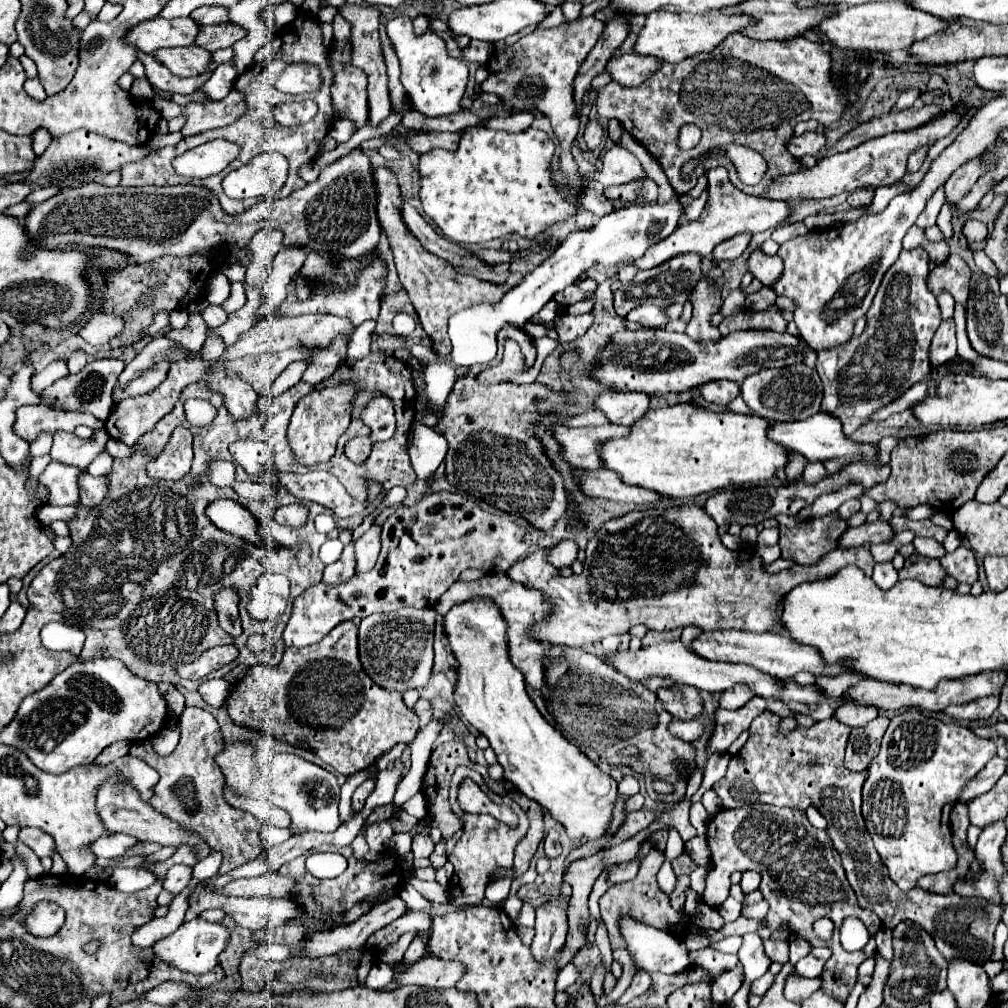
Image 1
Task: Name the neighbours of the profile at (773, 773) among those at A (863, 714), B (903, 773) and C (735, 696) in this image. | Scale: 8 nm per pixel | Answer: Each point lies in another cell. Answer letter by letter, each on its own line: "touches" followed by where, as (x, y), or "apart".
A: touches (841, 722)
B: touches (874, 844)
C: apart

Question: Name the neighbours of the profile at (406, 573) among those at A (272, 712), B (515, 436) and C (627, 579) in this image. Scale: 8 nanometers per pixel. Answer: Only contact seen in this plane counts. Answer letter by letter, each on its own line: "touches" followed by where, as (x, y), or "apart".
A: touches (322, 638)
B: touches (465, 496)
C: touches (515, 561)

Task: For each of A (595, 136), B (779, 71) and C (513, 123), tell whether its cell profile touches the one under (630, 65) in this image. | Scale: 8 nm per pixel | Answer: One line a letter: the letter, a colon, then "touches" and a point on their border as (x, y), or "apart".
A: apart
B: touches (639, 83)
C: apart

